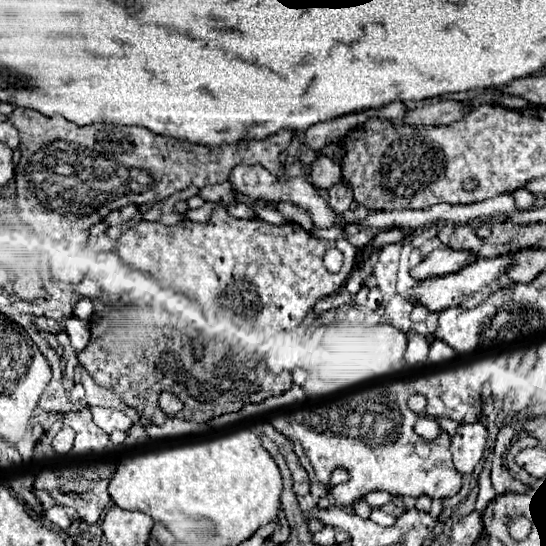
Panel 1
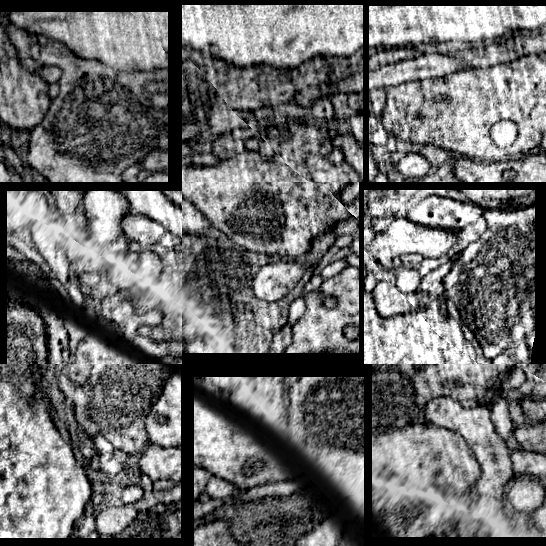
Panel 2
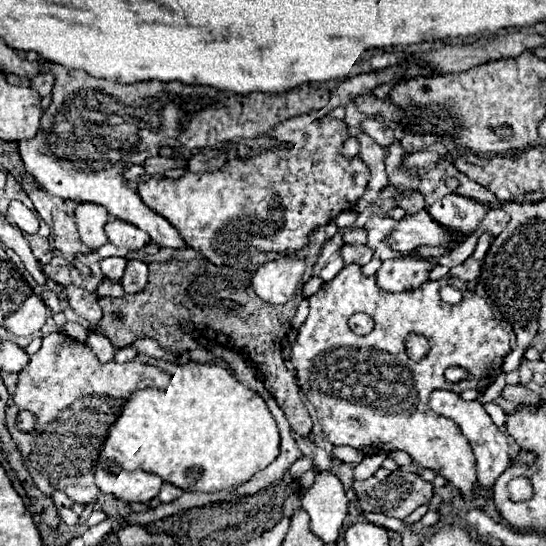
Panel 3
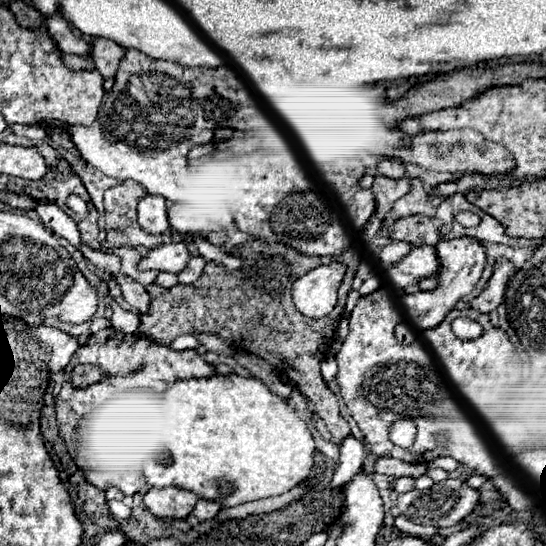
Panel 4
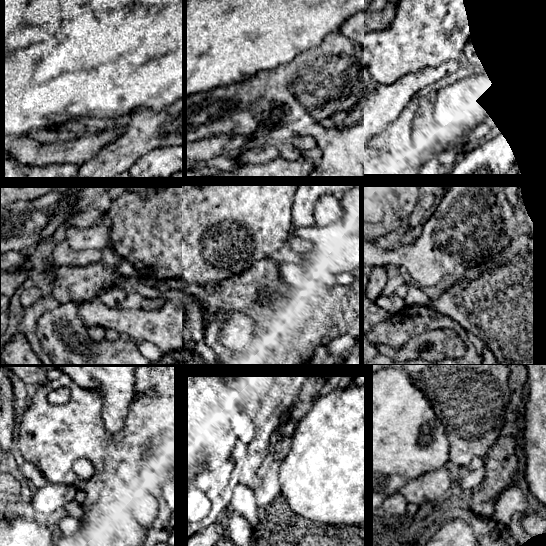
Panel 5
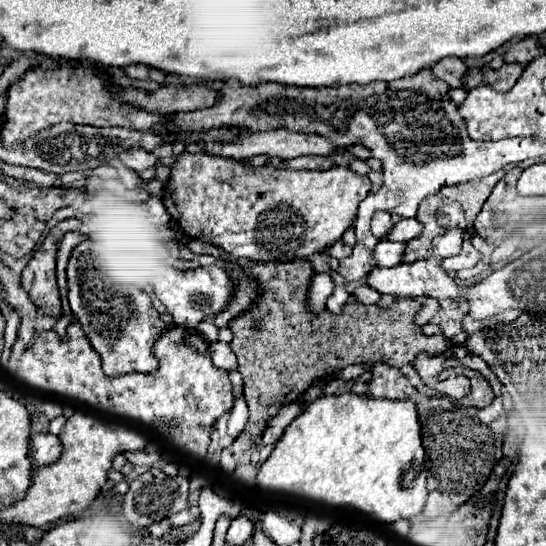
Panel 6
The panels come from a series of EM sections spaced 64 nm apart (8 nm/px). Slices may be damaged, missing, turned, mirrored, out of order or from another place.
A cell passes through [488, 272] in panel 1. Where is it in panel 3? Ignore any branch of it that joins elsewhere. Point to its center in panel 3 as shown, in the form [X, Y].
[416, 231]

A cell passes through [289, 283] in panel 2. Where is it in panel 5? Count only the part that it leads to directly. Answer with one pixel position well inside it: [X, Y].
[237, 327]

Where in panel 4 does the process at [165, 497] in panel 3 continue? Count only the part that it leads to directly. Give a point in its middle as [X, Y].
[206, 510]

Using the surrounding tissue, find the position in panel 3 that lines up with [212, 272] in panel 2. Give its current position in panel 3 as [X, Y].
[202, 298]

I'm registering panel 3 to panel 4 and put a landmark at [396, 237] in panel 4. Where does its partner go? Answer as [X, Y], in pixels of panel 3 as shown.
[387, 199]

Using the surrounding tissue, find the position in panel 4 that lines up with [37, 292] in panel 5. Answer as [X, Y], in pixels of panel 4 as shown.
[463, 220]

